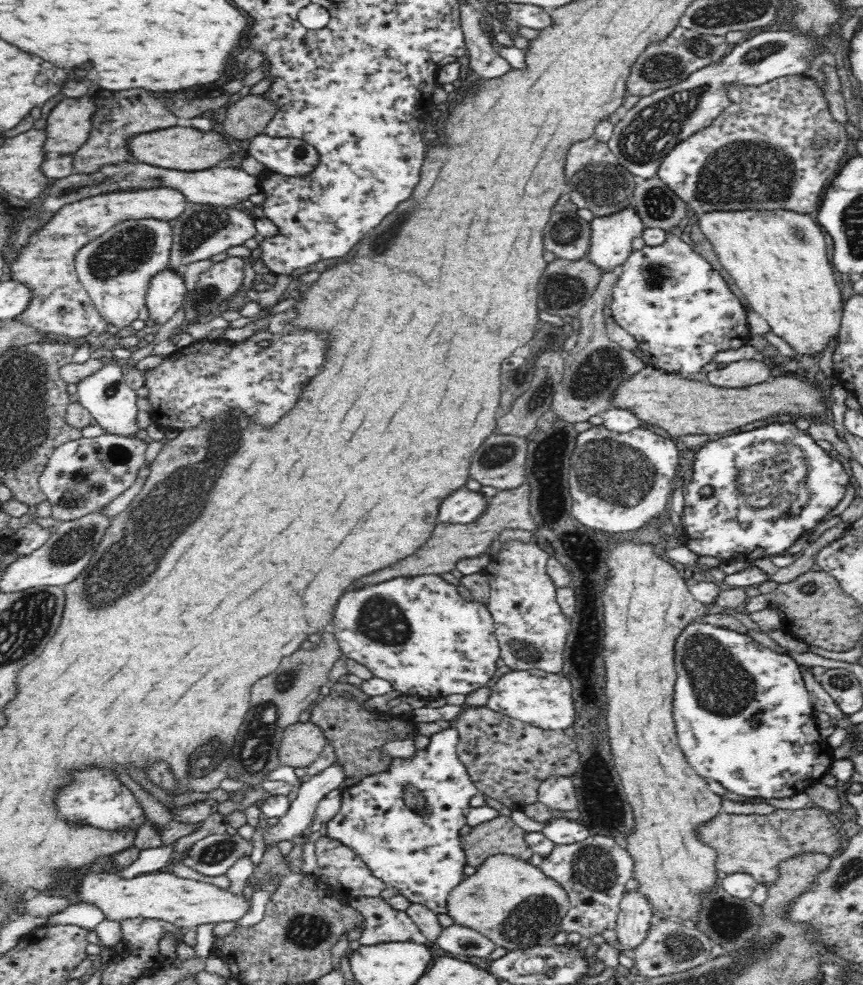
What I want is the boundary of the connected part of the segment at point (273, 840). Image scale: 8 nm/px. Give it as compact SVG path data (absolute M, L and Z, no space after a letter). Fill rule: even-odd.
M336 763L312 775L297 789L297 797L292 800L286 815L276 826L265 826L262 844L264 852L276 848L282 840L294 840L312 827L318 803L345 779L342 767Z

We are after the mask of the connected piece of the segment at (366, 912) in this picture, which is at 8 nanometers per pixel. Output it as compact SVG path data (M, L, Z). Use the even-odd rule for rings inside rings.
M360 897L350 902L365 918L365 929L359 942L374 946L385 942L415 942L424 944L427 938L406 911L396 910L380 897Z

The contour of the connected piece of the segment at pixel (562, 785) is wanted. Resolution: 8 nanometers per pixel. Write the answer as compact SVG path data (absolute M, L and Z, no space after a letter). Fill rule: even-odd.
M550 777L538 789L537 800L552 810L577 810L572 777Z

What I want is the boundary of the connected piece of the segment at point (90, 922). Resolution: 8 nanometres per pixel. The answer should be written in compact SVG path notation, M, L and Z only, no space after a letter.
M77 901L67 906L61 913L56 913L49 918L49 924L75 924L89 930L87 939L92 944L99 945L98 935L94 927L105 919L105 914L95 904Z

